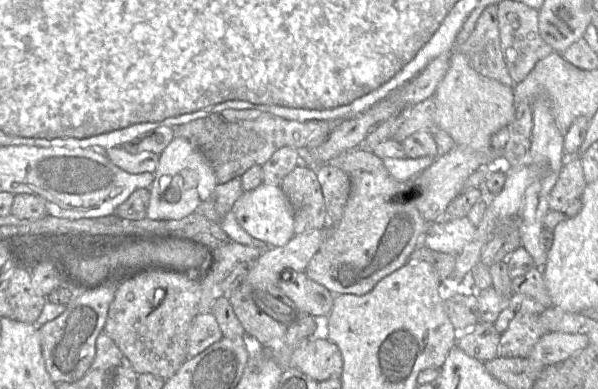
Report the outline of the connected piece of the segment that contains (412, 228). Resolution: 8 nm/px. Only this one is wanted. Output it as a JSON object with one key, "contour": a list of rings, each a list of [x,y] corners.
{"contour":[[[360,146],[344,151],[327,163],[342,169],[349,175],[352,182],[351,192],[342,218],[336,223],[328,223],[325,239],[304,272],[309,279],[324,286],[334,295],[342,293],[363,295],[382,278],[409,261],[410,255],[420,244],[428,223],[414,204],[408,199],[400,198],[403,195],[413,194],[413,179],[410,181],[394,179],[385,167],[383,159],[367,147]]]}

